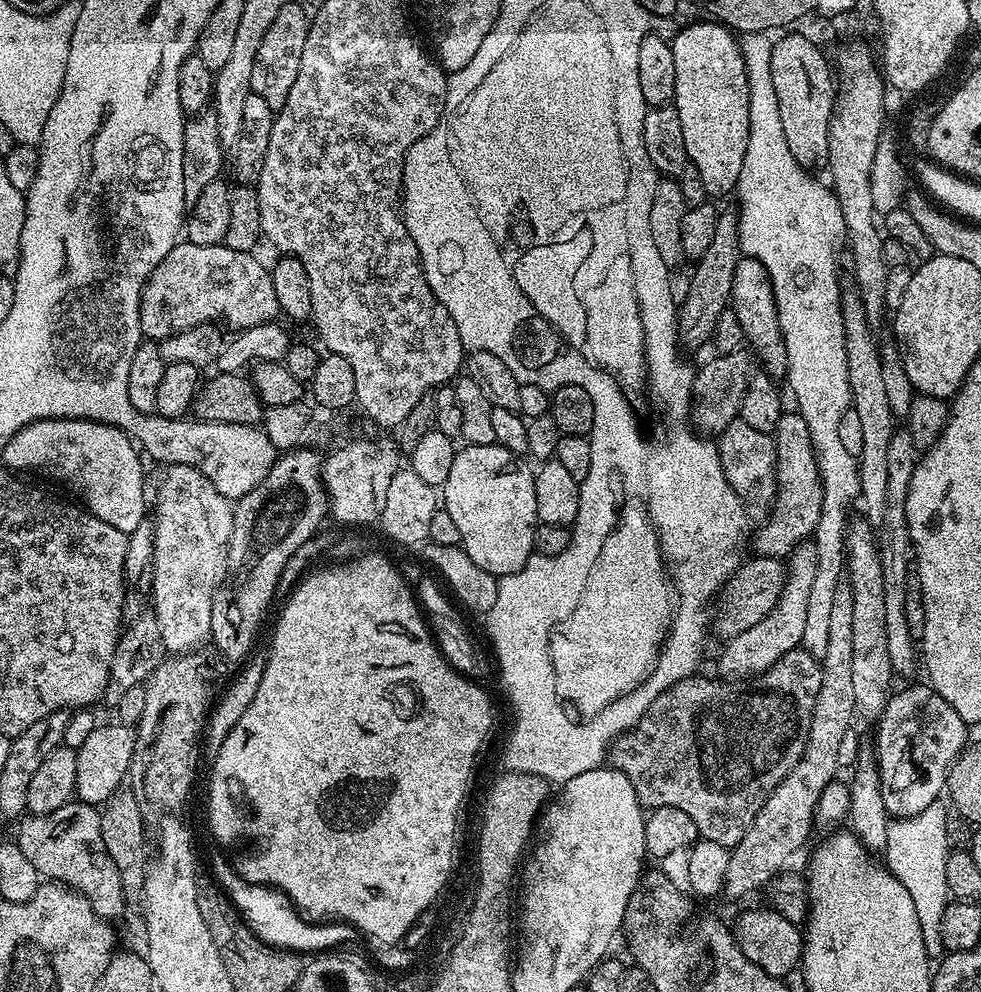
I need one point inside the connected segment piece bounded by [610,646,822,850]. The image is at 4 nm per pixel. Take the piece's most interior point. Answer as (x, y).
(716, 749)

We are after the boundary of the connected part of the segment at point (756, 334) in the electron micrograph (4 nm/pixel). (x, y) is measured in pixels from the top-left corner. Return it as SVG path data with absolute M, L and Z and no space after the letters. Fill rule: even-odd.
M747 258L740 259L738 270L734 270L730 308L738 314L738 322L742 322L747 347L751 349L759 363L760 360L764 363L763 371L773 378L783 377L788 370L784 335L778 324L778 310L774 302L770 274L766 266L762 266L762 262Z

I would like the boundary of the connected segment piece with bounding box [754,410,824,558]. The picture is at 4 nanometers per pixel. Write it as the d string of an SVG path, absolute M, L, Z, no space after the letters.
M795 410L785 411L780 417L780 425L774 433L776 441L776 478L778 495L772 511L768 513L764 524L754 532L754 548L761 556L787 557L796 551L815 533L818 516L822 514L822 482L816 461L816 452L812 449L810 430L804 419Z

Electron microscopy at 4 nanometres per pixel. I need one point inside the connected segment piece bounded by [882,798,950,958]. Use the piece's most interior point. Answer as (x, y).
(917, 849)

